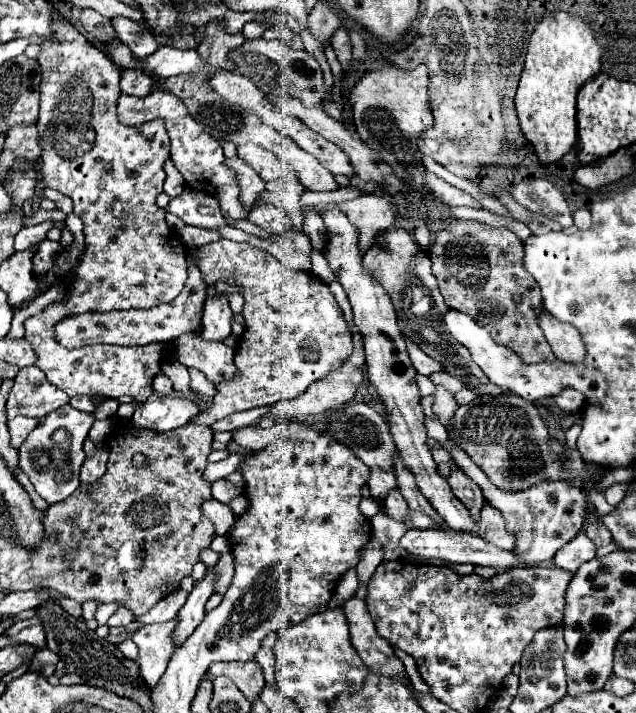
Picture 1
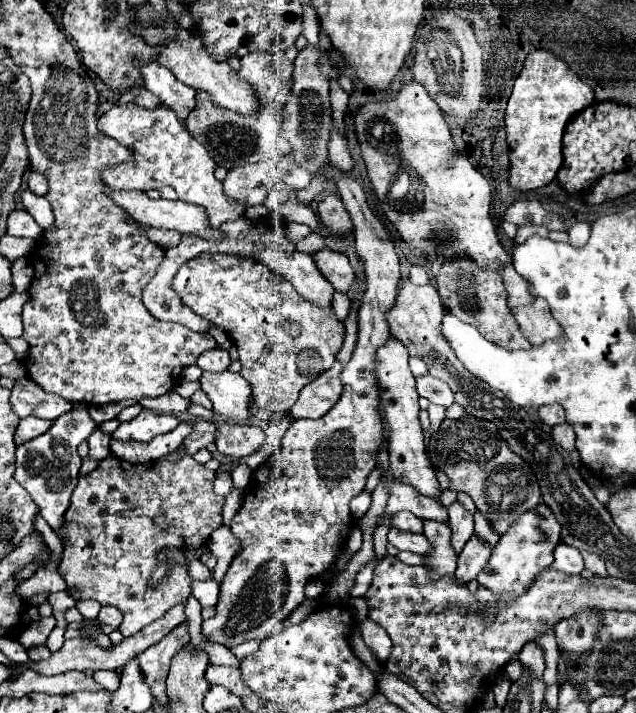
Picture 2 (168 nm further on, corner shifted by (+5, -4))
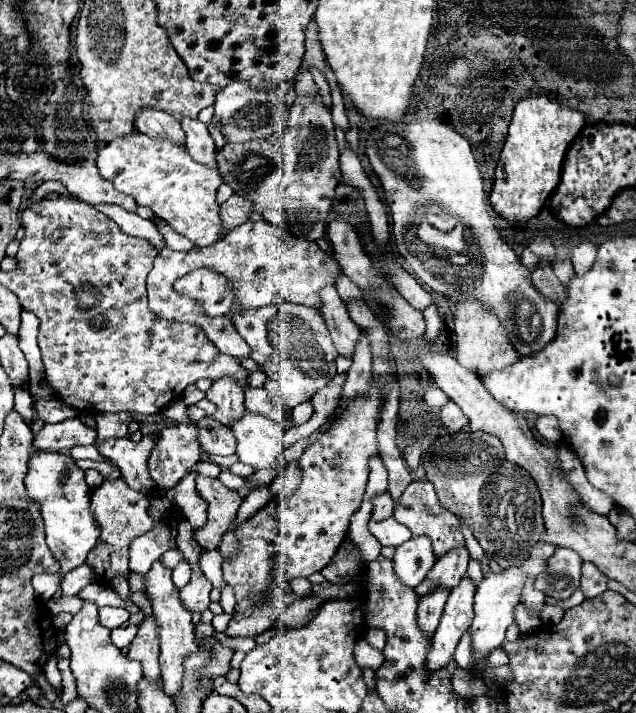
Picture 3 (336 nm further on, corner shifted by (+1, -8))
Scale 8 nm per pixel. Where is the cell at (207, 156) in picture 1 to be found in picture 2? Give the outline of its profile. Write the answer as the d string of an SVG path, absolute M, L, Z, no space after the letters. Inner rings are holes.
M117 103L101 115L99 129L137 153L135 163L123 163L115 169L103 171L103 179L109 183L111 189L149 191L171 185L181 201L205 207L211 227L221 227L231 219L243 217L245 203L231 201L225 195L223 183L215 177L217 163L211 159L207 149L187 133L183 123L167 105L161 103L161 107L157 107L155 111L147 111L145 107L131 107L131 103Z

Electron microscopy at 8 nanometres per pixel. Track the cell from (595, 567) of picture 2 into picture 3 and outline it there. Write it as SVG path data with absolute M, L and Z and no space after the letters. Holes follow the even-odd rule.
M585 563L583 565L583 579L581 579L581 591L583 591L585 599L597 597L605 589L607 589L607 577L593 563Z

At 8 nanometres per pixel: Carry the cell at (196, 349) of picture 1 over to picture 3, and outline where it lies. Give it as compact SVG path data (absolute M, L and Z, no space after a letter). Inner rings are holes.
M245 411L241 421L233 423L233 435L237 439L237 459L241 463L251 465L253 469L279 469L279 473L285 471L285 467L279 463L279 457L283 453L279 425L257 415L251 411Z

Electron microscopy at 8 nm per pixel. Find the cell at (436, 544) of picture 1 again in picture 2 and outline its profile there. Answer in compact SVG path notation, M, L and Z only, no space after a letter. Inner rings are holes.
M389 529L387 541L393 543L399 551L411 551L411 553L419 553L419 555L429 555L433 551L431 543L427 541L427 537L423 533L407 533L407 531L399 531L399 529Z

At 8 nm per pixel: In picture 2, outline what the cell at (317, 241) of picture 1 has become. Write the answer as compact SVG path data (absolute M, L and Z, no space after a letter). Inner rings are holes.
M321 249L311 255L317 269L323 273L323 277L341 293L347 293L353 281L353 269L349 265L349 259L345 255L339 255L331 249Z

